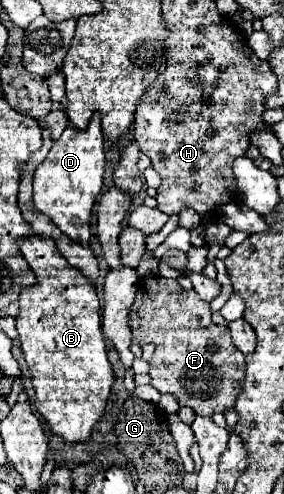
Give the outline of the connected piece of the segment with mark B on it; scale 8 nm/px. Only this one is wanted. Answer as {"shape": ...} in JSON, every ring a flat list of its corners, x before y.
{"shape":[[22,238,18,246,36,274,36,286,24,288,20,294,16,330,32,374,38,412,44,416,50,430,64,438,64,442,88,442,94,424,106,410,106,400,114,384,114,372,100,330,96,288,78,268,68,264,48,238]]}

